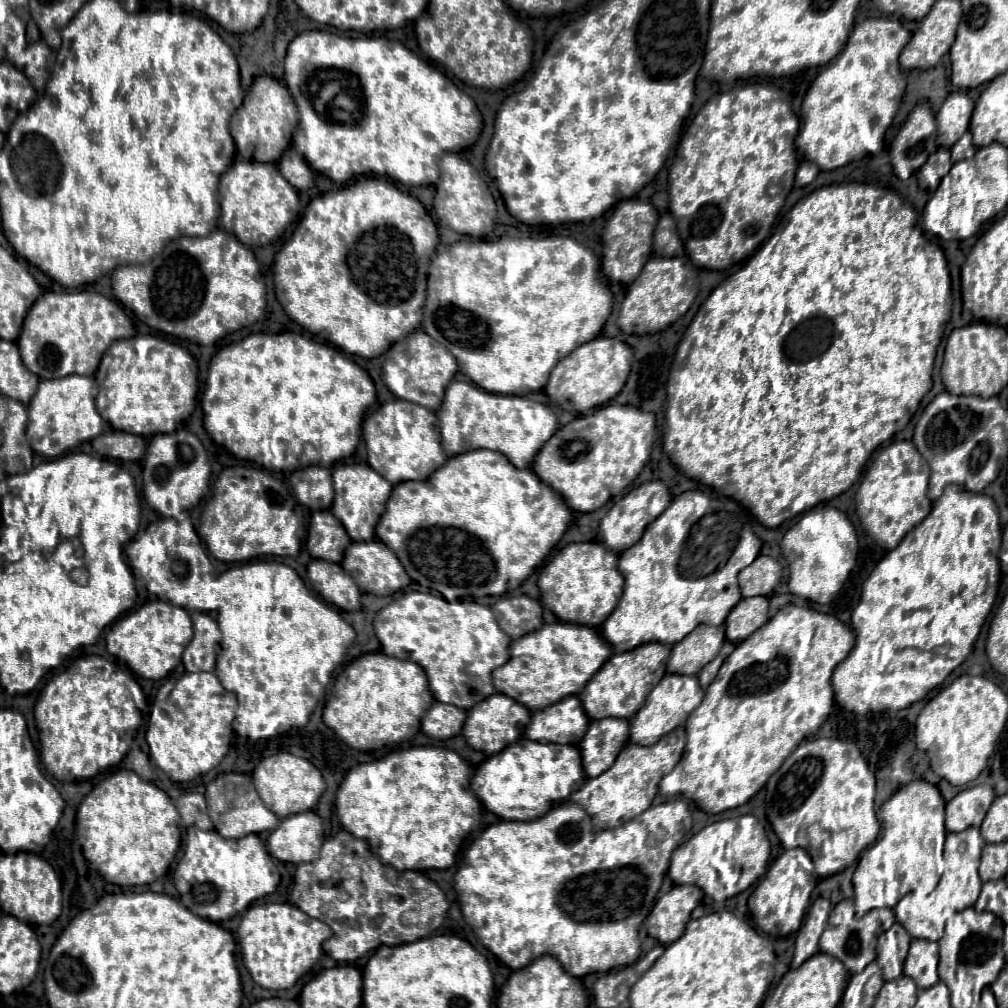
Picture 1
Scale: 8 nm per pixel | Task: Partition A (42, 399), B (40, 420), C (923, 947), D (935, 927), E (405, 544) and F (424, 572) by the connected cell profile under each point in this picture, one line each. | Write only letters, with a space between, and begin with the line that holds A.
A B
C
D
E F

